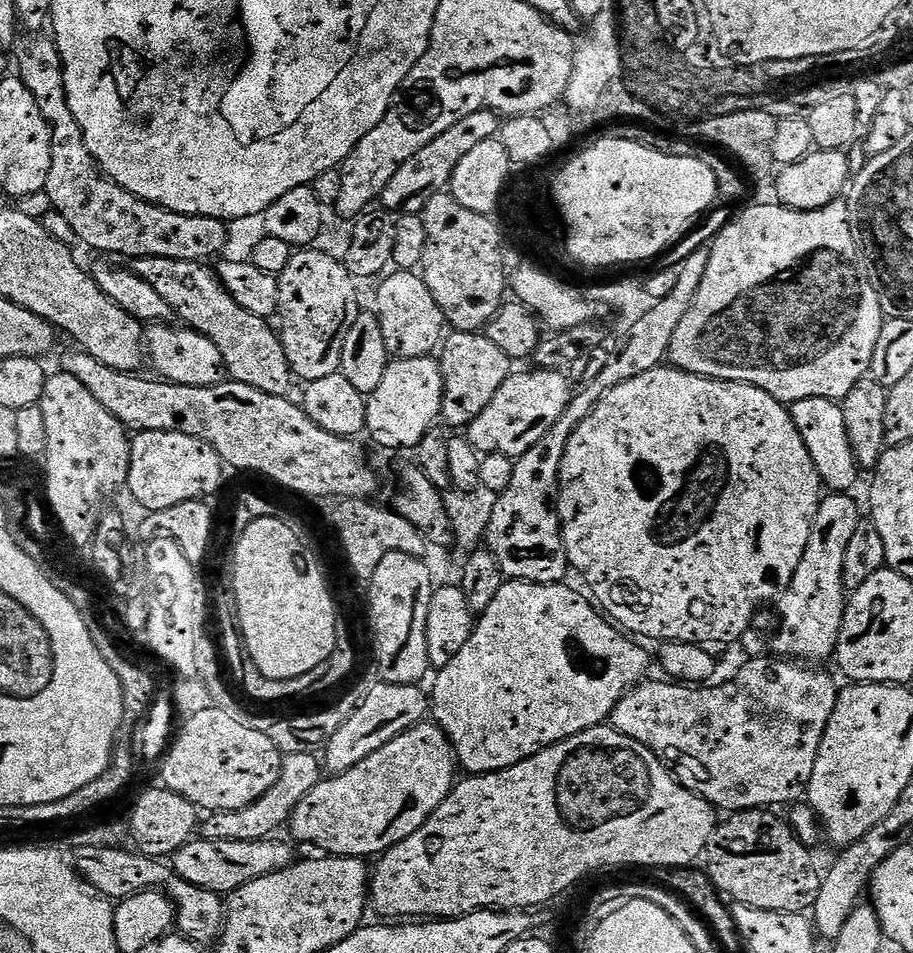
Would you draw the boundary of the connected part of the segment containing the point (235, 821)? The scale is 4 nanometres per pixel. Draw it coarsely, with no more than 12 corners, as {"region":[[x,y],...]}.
{"region":[[315,751],[289,752],[274,786],[240,810],[210,812],[206,840],[266,840],[318,786]]}

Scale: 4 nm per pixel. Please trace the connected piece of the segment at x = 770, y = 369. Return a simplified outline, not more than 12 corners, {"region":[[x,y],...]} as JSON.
{"region":[[847,203],[744,208],[671,367],[843,402],[886,319]]}

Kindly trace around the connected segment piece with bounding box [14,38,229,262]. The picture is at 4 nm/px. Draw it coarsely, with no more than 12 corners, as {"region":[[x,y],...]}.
{"region":[[56,41],[14,68],[52,131],[43,190],[77,241],[112,258],[208,262],[229,225],[130,194],[70,114]]}

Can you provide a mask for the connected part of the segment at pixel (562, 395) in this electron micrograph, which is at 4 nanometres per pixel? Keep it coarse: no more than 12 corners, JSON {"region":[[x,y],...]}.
{"region":[[513,371],[468,425],[477,452],[513,458],[568,416],[563,371]]}

